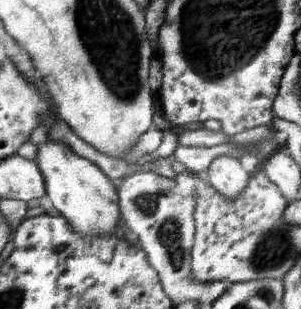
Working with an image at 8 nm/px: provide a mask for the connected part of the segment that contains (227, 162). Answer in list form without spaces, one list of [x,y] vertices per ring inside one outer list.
[[[223,155],[211,162],[206,177],[213,189],[227,199],[235,199],[247,187],[251,176],[239,159]]]

